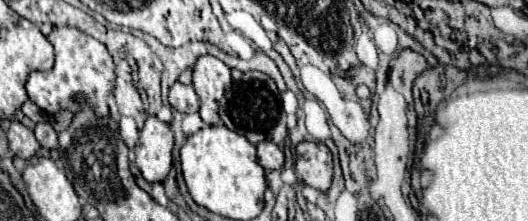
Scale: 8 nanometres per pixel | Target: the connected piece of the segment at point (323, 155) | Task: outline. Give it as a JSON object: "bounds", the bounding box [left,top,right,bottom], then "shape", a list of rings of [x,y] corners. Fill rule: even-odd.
{"bounds":[296,141,332,193],"shape":[[[302,141],[296,147],[296,171],[304,185],[326,193],[332,183],[332,155],[328,147]]]}

